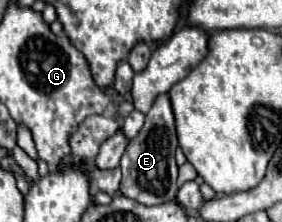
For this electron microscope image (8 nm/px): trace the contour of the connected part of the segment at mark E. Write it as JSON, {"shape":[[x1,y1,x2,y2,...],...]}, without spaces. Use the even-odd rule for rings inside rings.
{"shape":[[162,93,156,97,152,109,146,115,146,123,142,131,138,133,136,139,132,139,124,151,124,157,120,161,122,167,122,185,120,191,142,203,142,205,156,205,164,201,174,201,176,199,176,177,178,177,178,167,174,161,174,151,178,147,176,131,174,131,174,115,172,115,172,105,170,97]]}

